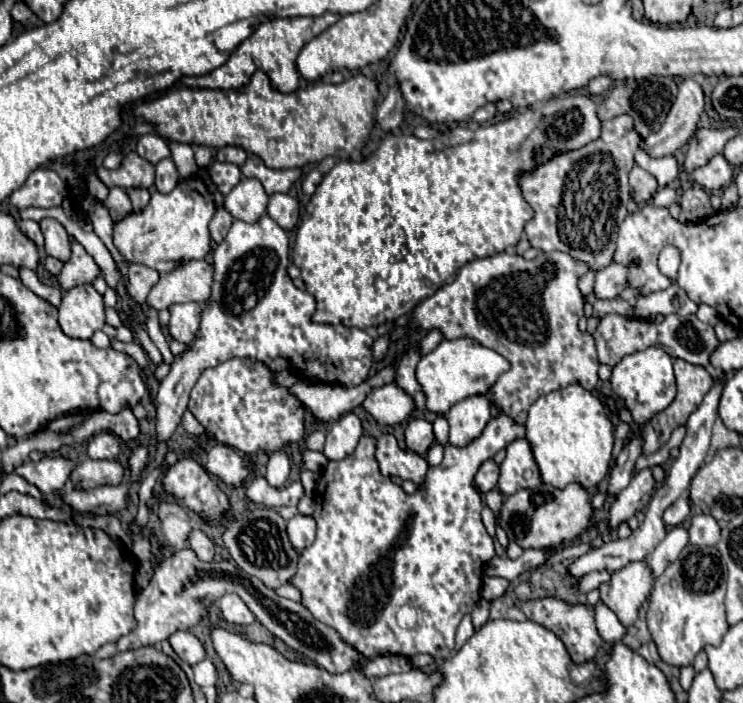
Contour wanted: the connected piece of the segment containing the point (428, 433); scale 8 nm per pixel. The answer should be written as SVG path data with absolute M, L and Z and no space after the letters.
M423 418L409 420L407 430L405 430L405 444L409 450L425 456L427 450L431 448L431 444L435 444L431 422L427 422Z

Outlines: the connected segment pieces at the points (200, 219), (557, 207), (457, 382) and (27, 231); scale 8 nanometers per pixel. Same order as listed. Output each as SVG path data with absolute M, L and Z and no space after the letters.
M193 176L179 182L169 194L155 192L145 210L133 212L117 222L113 230L113 244L127 262L143 264L161 274L167 274L179 264L189 260L203 260L211 252L209 222L215 212L217 206L213 202L213 194L201 176Z
M623 114L611 120L603 122L603 132L601 136L573 152L557 154L553 160L547 164L539 166L535 172L521 174L521 190L523 198L531 204L535 216L525 224L525 234L529 238L529 244L535 250L541 252L567 252L573 260L583 260L589 270L603 270L605 266L611 264L613 252L615 252L615 242L617 242L617 230L623 218L627 216L627 200L629 200L629 182L627 176L631 168L635 166L635 152L639 148L639 134L633 130L633 120L631 116Z
M443 340L433 352L419 360L415 374L425 394L425 408L435 414L445 414L459 400L487 392L487 388L507 370L509 362L495 350L483 348L473 340Z
M21 220L19 228L21 228L21 232L23 232L29 240L33 240L33 242L39 246L39 250L43 252L43 234L41 234L39 222L33 222L33 220Z

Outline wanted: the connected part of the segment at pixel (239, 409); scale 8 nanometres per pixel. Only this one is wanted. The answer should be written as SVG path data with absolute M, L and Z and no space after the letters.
M231 358L201 374L191 390L189 412L215 434L215 440L245 454L257 450L279 450L287 442L303 438L303 404L271 382L271 372L261 362Z

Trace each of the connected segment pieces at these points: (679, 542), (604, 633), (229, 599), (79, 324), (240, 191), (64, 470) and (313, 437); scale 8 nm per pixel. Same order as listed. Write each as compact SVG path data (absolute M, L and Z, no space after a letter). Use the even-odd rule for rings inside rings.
M679 526L679 528L673 528L667 532L667 536L657 544L657 548L647 558L647 564L655 578L663 574L667 564L671 564L671 560L675 560L675 556L679 556L679 552L687 546L687 542L689 542L689 534L685 528Z
M601 602L595 606L595 620L597 620L597 630L601 634L601 638L609 644L613 642L619 642L625 634L627 634L627 628L617 620L617 616L605 608Z
M223 594L219 598L219 608L225 616L227 622L233 622L233 624L251 624L255 620L253 612L247 608L247 604L235 596L235 594Z
M91 284L75 286L63 294L63 302L59 306L59 326L71 338L91 338L95 330L105 326L105 312L103 312L103 296L95 292Z
M243 178L227 196L225 196L225 210L237 220L255 222L267 212L267 200L263 186L259 180Z
M45 456L39 462L23 462L15 468L15 474L35 484L43 494L51 494L65 488L75 464L77 462L67 456Z
M315 430L313 434L309 434L307 438L305 438L305 446L309 448L309 450L323 450L323 444L325 444L325 432L323 430Z

